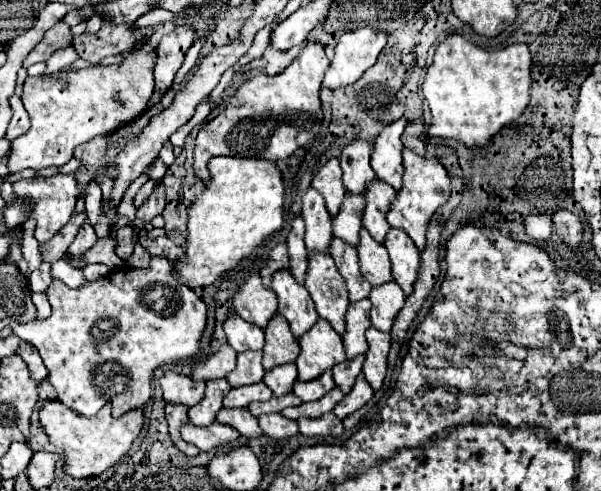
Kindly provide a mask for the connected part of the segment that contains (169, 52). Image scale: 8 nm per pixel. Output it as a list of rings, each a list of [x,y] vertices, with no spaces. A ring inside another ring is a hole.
[[[176,26],[170,34],[162,36],[158,44],[158,60],[154,68],[156,92],[172,86],[176,72],[180,70],[188,48],[194,44],[194,26]]]

